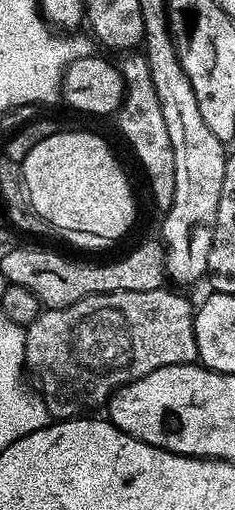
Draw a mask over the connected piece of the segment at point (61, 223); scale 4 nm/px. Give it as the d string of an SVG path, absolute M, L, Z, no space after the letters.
M59 129L52 136L48 136L48 140L40 140L40 144L36 144L36 148L32 148L32 152L28 152L28 156L21 164L24 184L28 184L28 196L32 200L32 208L36 208L38 215L53 224L59 232L71 230L74 234L91 234L94 238L122 238L129 232L130 225L134 222L134 190L130 187L130 182L126 179L126 174L122 171L117 156L110 151L109 144L100 135L89 134L86 130Z

